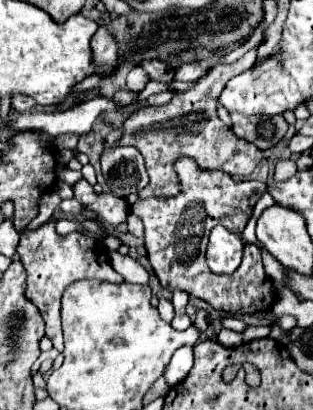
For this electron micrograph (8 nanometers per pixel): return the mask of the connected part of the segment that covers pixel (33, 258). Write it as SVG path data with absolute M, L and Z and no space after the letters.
M56 219L46 221L38 229L20 231L18 243L20 261L28 273L28 297L40 309L46 321L46 337L54 343L58 351L62 351L62 325L60 325L60 297L64 289L78 279L102 279L110 283L122 283L124 279L112 269L108 251L100 239L88 239L82 233L74 231L68 235L56 233Z

